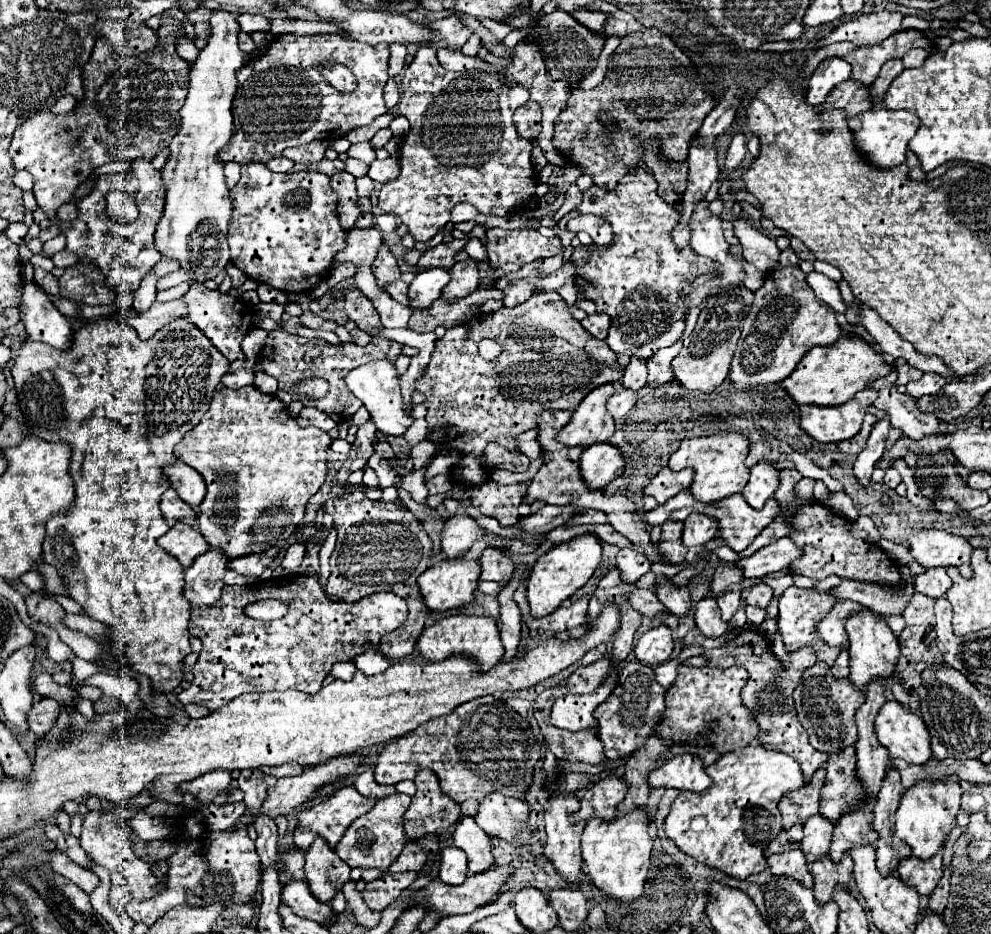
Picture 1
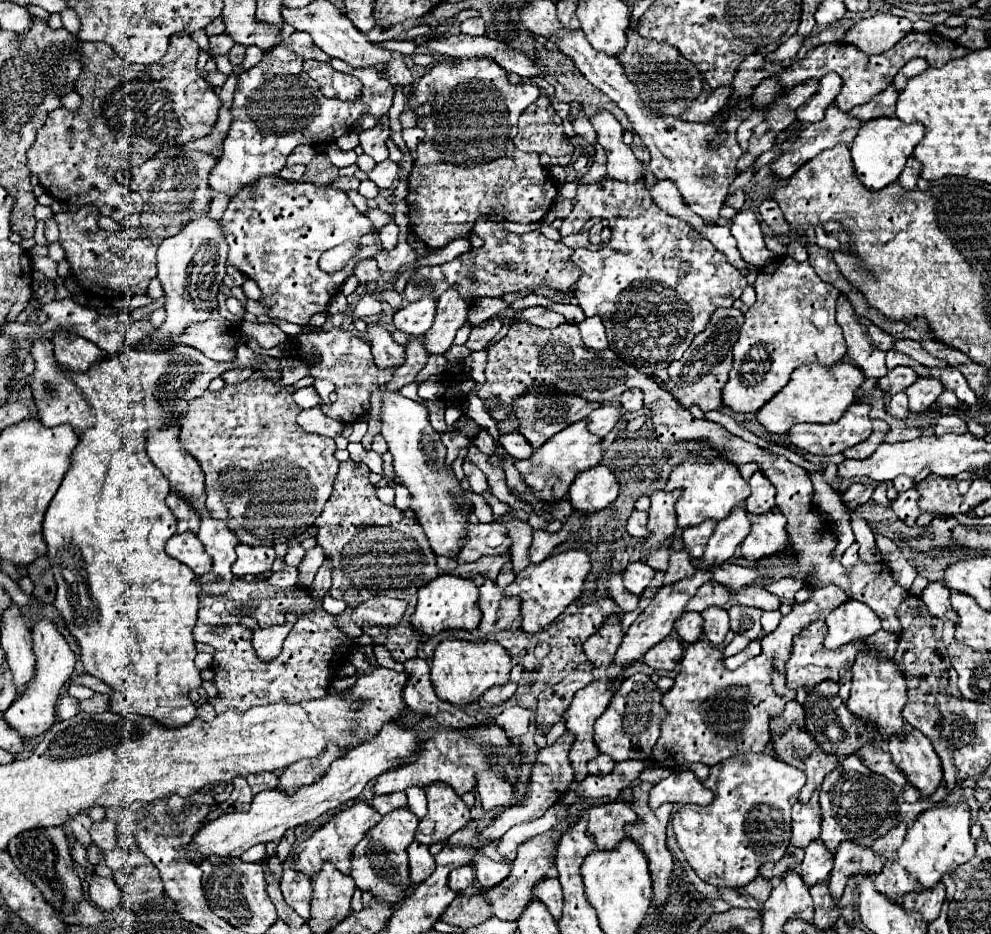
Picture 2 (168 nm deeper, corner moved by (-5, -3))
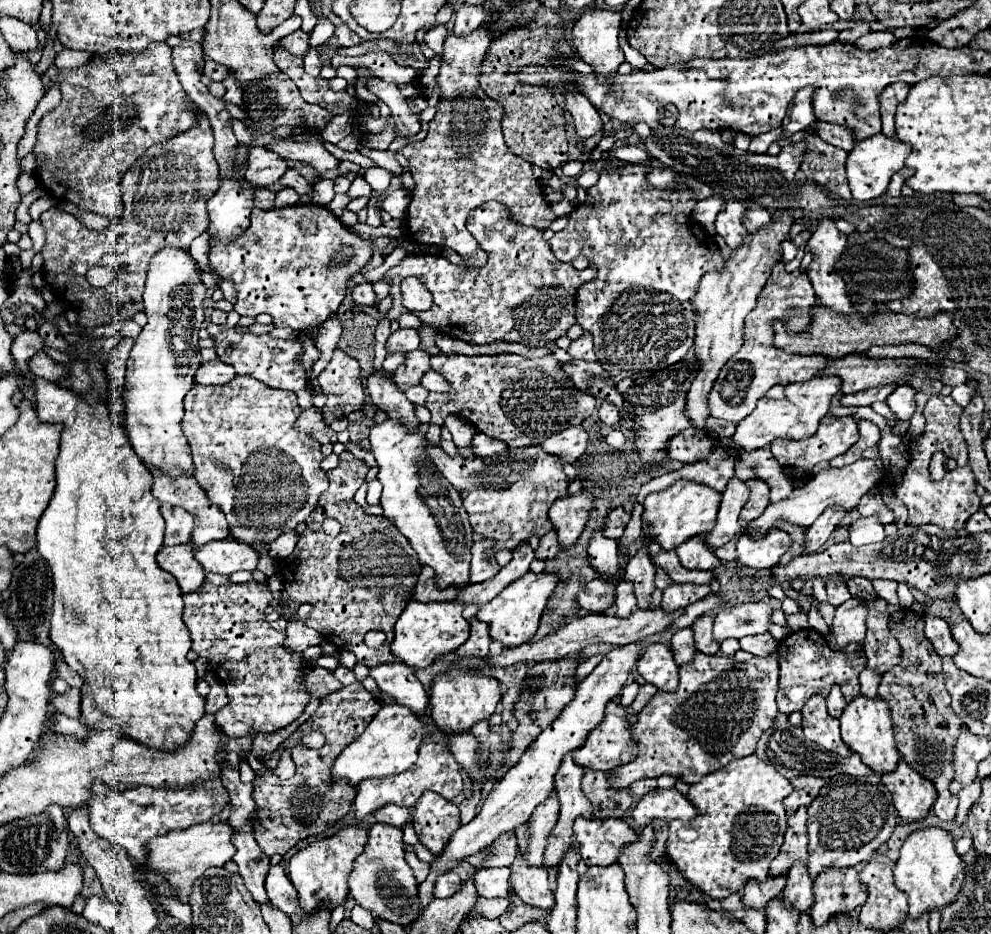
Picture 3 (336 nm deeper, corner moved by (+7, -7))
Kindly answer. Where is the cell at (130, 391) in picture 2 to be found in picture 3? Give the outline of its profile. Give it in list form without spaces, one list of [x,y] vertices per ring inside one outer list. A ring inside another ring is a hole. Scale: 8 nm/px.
[[[31,330],[21,332],[11,346],[11,354],[17,362],[19,372],[31,380],[33,388],[35,388],[35,410],[41,422],[55,422],[55,424],[63,424],[63,434],[61,434],[61,454],[55,460],[55,478],[57,478],[57,486],[53,492],[53,498],[49,502],[49,506],[45,508],[45,514],[41,516],[39,524],[37,524],[37,550],[39,554],[49,562],[51,566],[51,574],[53,574],[53,612],[51,612],[51,642],[63,652],[63,658],[67,662],[67,666],[71,670],[75,670],[81,678],[83,678],[83,686],[81,686],[81,718],[85,720],[85,724],[89,728],[97,728],[97,730],[117,730],[123,736],[129,736],[149,748],[159,748],[159,750],[175,750],[177,746],[185,744],[187,738],[193,732],[195,722],[203,716],[203,708],[205,708],[205,698],[197,692],[197,674],[195,674],[195,666],[193,662],[187,660],[187,652],[191,650],[191,638],[189,638],[189,630],[183,624],[183,592],[179,590],[179,584],[175,582],[173,574],[167,574],[163,568],[159,568],[159,564],[155,562],[155,554],[161,548],[163,542],[163,532],[165,532],[165,522],[163,516],[159,512],[159,502],[151,496],[151,486],[153,486],[153,476],[149,472],[149,468],[137,458],[135,450],[129,444],[129,438],[125,434],[123,428],[115,426],[111,420],[111,412],[105,404],[101,402],[87,402],[83,398],[83,394],[77,394],[69,388],[61,388],[57,384],[51,384],[49,380],[37,378],[35,374],[31,374],[29,370],[29,360],[35,356],[35,352],[39,352],[44,348],[44,342],[37,334]]]

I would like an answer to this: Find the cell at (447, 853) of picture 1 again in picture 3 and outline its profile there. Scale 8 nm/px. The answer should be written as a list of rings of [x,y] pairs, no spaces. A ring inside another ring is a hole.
[[[445,872],[437,878],[437,884],[435,884],[435,898],[449,898],[453,896],[457,890],[461,888],[461,878],[455,874],[455,872]]]

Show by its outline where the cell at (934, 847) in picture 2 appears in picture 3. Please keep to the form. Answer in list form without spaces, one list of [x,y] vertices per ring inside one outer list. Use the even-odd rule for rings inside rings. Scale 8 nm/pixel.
[[[939,826],[915,830],[913,834],[907,836],[899,852],[901,856],[895,862],[893,876],[897,888],[903,890],[909,898],[909,914],[913,918],[933,908],[943,908],[945,904],[951,904],[955,900],[965,878],[965,864],[955,852],[955,842],[951,832]]]

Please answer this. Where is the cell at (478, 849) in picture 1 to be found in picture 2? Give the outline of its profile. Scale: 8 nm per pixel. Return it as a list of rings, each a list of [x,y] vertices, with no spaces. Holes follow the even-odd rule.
[[[477,856],[475,870],[477,870],[475,872],[477,882],[483,888],[493,888],[493,886],[501,884],[509,876],[511,866],[505,864],[505,862],[493,862],[491,858],[485,858],[485,856]]]

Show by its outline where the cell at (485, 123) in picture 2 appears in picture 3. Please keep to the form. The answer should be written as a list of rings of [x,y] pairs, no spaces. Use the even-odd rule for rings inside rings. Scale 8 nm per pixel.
[[[481,28],[467,36],[447,36],[441,72],[437,76],[443,98],[437,104],[437,116],[429,122],[429,134],[423,142],[403,148],[403,156],[409,160],[415,180],[405,218],[405,236],[423,246],[453,248],[471,268],[483,266],[487,260],[465,228],[469,212],[479,204],[499,200],[509,206],[513,218],[523,220],[523,226],[547,228],[557,218],[545,200],[543,186],[533,176],[531,164],[523,162],[523,158],[515,158],[503,142],[503,106],[487,98],[479,86],[481,62],[489,44],[491,34]]]

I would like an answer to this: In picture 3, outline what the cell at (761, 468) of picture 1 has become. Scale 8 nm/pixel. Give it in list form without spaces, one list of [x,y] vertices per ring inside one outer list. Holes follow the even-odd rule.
[[[759,478],[747,480],[747,488],[751,494],[739,514],[739,520],[743,526],[747,526],[755,518],[759,518],[763,514],[763,510],[769,506],[769,486],[763,480],[759,480]]]

